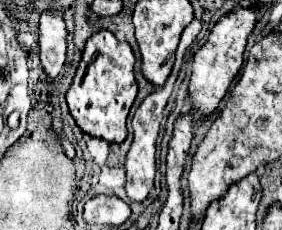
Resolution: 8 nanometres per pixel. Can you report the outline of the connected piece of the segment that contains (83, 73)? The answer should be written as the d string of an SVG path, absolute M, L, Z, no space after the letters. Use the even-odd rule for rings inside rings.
M100 30L88 38L76 76L66 92L70 114L86 134L102 138L106 142L124 142L128 112L138 94L134 64L136 56L130 44L118 42L110 30Z

